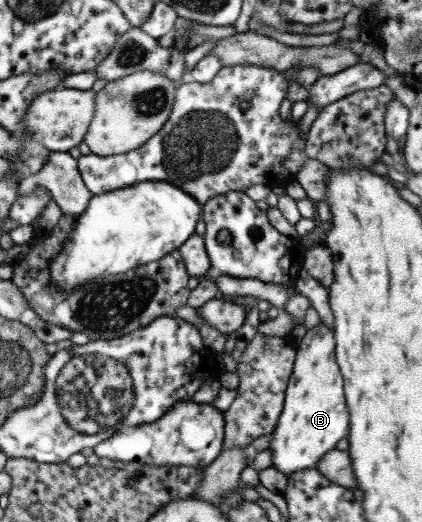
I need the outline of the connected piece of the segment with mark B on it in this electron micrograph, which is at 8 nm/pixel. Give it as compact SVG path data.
M320 324L306 330L296 344L295 359L285 388L282 410L268 442L271 466L282 474L314 469L316 463L349 431L343 380L334 358L333 330Z

